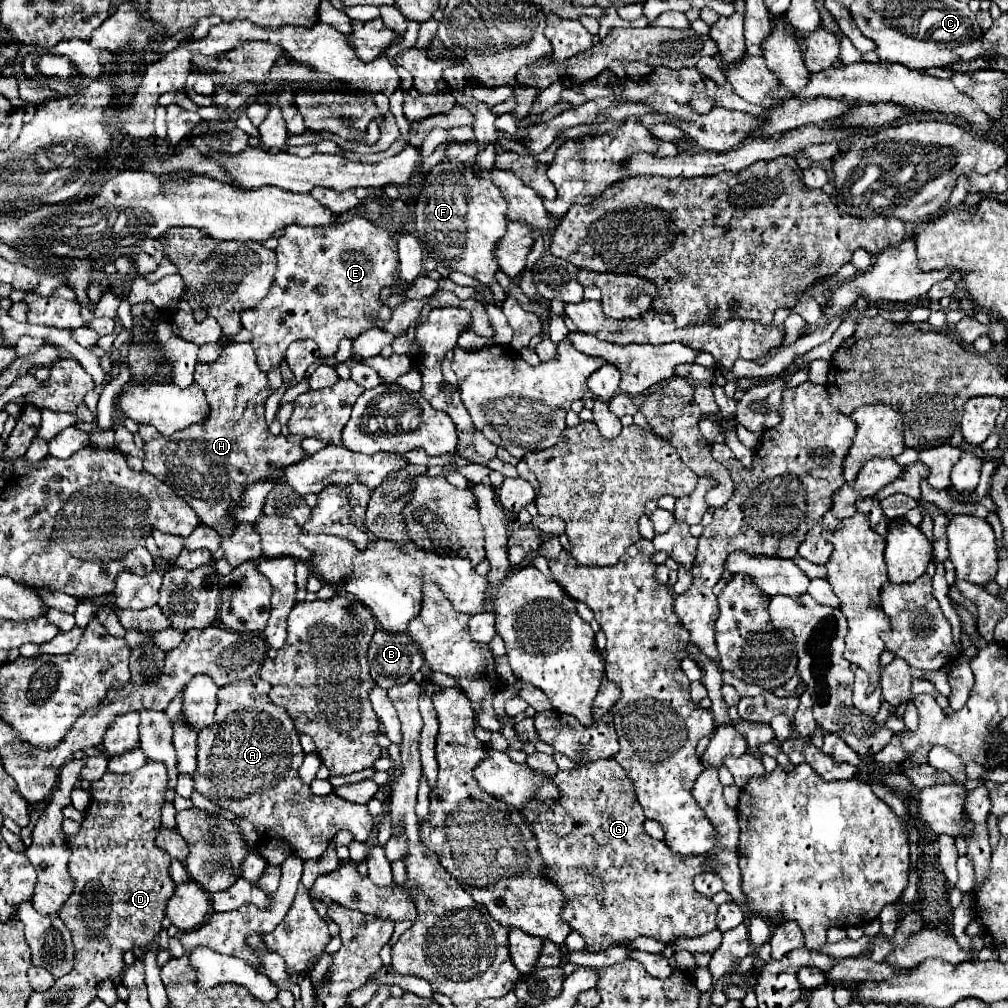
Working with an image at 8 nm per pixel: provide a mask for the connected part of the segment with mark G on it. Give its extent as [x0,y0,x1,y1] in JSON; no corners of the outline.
[522,758,716,952]

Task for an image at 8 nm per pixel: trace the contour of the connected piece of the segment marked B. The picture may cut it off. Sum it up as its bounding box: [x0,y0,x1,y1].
[368,630,424,678]

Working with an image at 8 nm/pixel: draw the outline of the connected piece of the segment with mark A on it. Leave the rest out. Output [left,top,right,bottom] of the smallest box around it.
[194,680,374,860]

